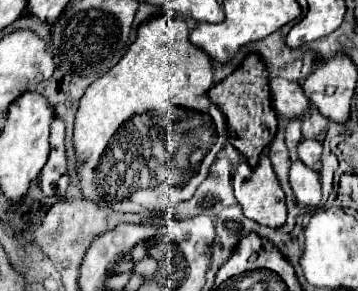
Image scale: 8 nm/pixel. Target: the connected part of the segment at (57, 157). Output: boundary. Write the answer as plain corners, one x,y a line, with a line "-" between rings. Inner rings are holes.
55,118
51,124
51,154
41,170
41,190
45,196
65,196
69,188
67,156
65,156
65,122

